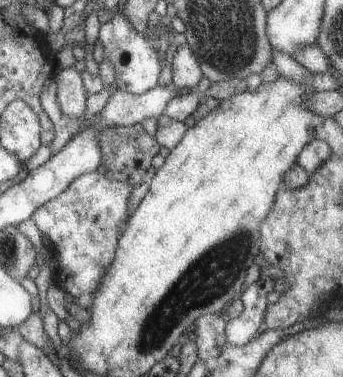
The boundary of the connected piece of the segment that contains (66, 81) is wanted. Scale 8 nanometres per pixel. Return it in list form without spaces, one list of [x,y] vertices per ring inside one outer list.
[[[69,67],[55,76],[58,86],[57,99],[61,112],[69,118],[81,118],[86,111],[88,91],[81,80],[81,73]]]

